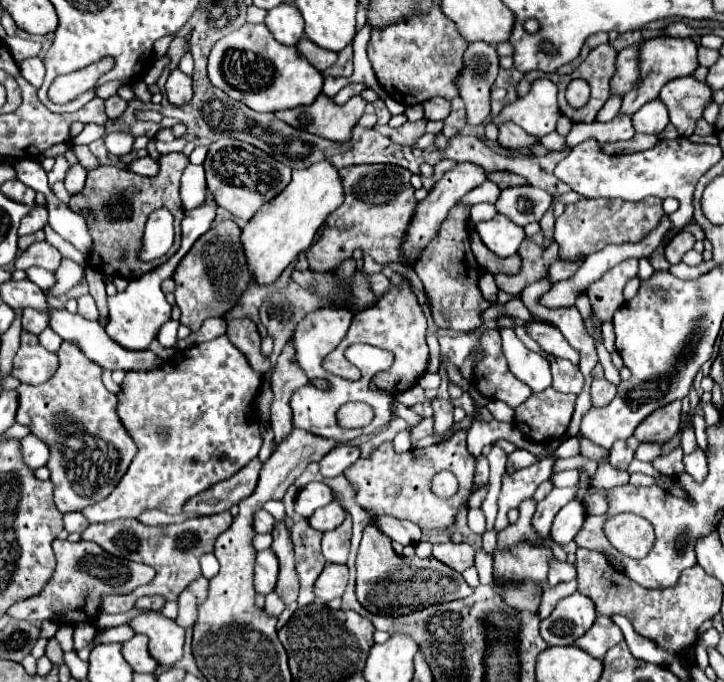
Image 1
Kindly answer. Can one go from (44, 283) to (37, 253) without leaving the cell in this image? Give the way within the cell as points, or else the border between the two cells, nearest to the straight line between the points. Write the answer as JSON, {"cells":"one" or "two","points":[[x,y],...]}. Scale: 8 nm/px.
{"cells":"two","points":[[25,271],[32,266],[41,266],[45,269],[48,269],[53,274]]}

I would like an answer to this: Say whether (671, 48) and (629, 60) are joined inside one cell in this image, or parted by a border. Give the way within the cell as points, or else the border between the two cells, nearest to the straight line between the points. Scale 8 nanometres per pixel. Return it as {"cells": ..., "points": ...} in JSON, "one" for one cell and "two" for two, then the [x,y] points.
{"cells":"two","points":[[622,98],[626,96],[628,92],[631,92],[631,89],[634,88],[635,83],[637,83],[640,77],[640,43]]}

